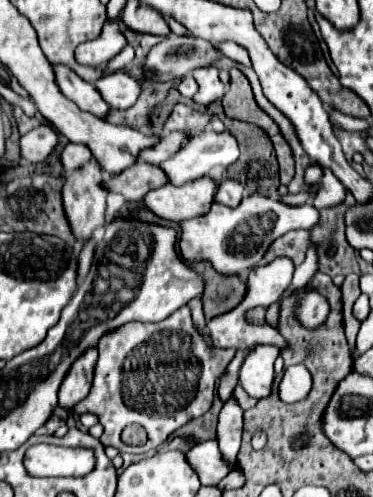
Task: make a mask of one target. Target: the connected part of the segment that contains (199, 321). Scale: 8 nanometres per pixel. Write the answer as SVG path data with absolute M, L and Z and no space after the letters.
M192 299L187 306L191 309L192 320L199 332L205 333L206 320L200 299Z

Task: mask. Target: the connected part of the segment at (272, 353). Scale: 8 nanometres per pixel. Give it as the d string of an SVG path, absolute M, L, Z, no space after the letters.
M260 346L246 354L240 366L238 382L250 396L262 398L264 394L270 394L274 380L274 360L278 358L278 354L280 350L276 346Z

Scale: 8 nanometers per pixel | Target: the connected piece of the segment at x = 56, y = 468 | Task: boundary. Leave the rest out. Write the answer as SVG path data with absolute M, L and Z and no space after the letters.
M40 443L26 450L24 466L32 476L84 476L94 469L93 454L92 448L61 447Z

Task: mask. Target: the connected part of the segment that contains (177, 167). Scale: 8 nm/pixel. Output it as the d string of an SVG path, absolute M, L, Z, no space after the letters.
M207 127L203 132L194 136L192 140L188 140L188 144L184 144L172 158L164 160L160 164L160 170L168 176L170 184L180 186L180 184L190 182L194 178L207 175L217 176L217 173L227 169L232 162L236 162L239 156L240 149L237 140L230 132L216 133L211 127Z

